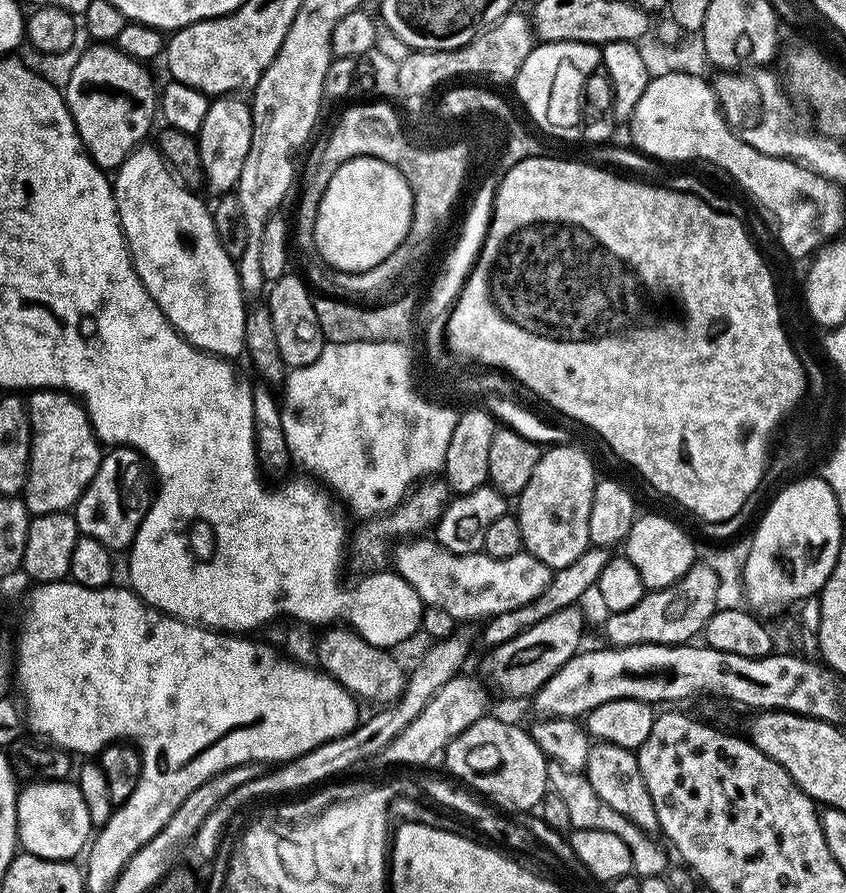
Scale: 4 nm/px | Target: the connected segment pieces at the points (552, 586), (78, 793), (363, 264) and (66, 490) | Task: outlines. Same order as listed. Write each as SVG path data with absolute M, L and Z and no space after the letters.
M588 547L585 552L578 554L578 558L574 558L574 562L570 562L570 566L553 571L551 582L546 586L546 590L542 590L542 594L538 598L526 602L526 606L518 606L514 610L491 617L483 625L483 627L485 626L484 640L488 643L487 647L489 649L497 648L502 642L510 642L510 638L530 630L530 626L542 622L542 618L550 618L550 614L558 614L564 608L579 605L581 603L579 600L587 592L591 593L595 589L598 574L602 574L602 566L606 566L609 555L609 549Z
M41 779L29 788L21 787L16 798L16 830L18 844L27 855L47 860L71 861L85 851L94 827L86 810L82 790L76 782L67 779Z
M373 156L352 157L342 162L329 179L329 185L318 206L318 218L312 227L311 243L316 244L317 254L329 264L329 269L338 272L365 272L386 258L397 255L407 241L404 239L409 239L411 230L412 191L399 169Z
M37 388L27 393L26 403L32 427L32 457L22 493L24 505L32 516L67 512L100 469L100 439L83 404L63 390Z

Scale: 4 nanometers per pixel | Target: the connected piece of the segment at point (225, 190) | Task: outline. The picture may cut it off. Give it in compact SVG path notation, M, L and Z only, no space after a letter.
M239 95L217 96L209 103L202 130L198 133L200 157L207 191L215 194L228 194L233 191L242 174L247 151L250 150L250 137L253 134L251 105Z

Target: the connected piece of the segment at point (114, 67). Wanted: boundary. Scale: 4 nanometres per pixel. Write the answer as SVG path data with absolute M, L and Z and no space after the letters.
M93 43L76 60L72 73L68 76L68 85L63 85L64 101L68 103L70 114L74 118L76 132L80 135L82 146L88 156L100 168L115 170L120 163L145 143L144 135L152 128L152 119L158 116L158 84L152 81L145 65L134 58L126 58L112 44Z

